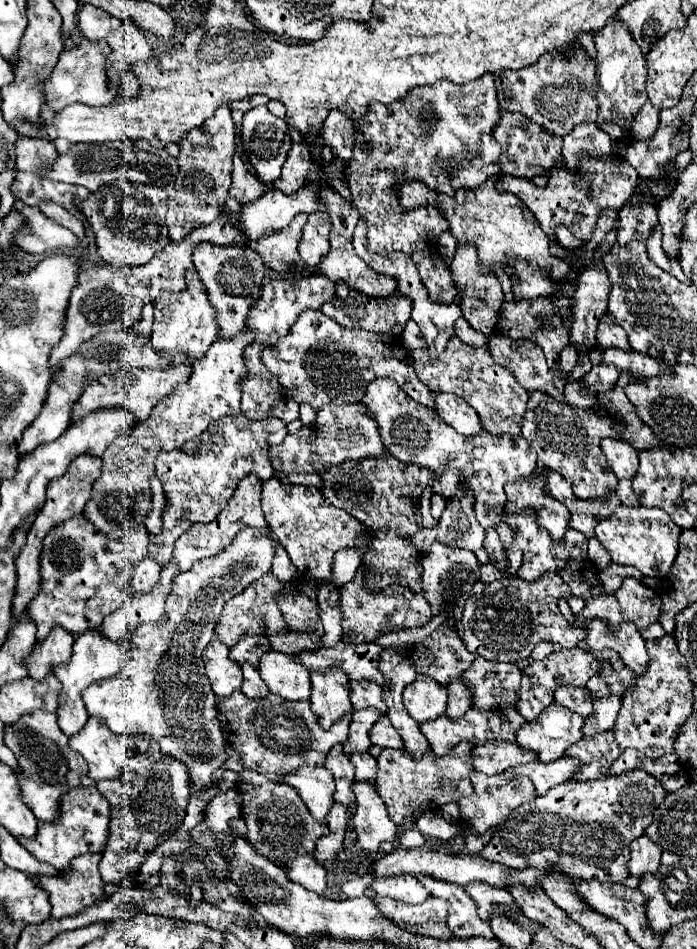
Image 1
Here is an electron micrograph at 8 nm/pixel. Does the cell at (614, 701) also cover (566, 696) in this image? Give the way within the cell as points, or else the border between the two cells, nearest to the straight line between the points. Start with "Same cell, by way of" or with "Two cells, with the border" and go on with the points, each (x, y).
Two cells, with the border (584, 719), (586, 719), (586, 717), (589, 717), (593, 713), (594, 699)

